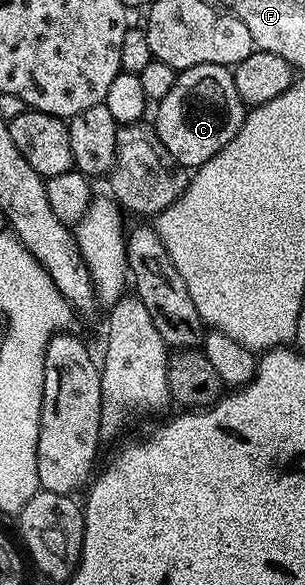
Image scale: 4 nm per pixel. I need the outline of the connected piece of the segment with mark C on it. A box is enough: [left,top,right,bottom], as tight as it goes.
[152,65,248,169]

